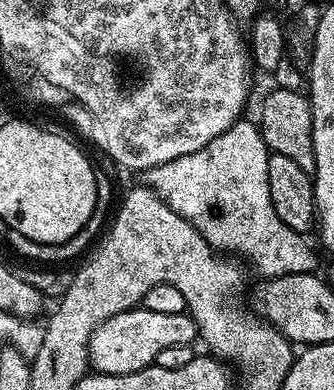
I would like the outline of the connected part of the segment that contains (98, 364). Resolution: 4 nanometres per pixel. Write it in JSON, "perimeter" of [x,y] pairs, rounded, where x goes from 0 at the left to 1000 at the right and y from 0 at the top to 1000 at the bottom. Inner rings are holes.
{"perimeter":[[[428,787],[383,790],[368,805],[320,815],[272,856],[266,928],[281,956],[392,959],[443,944],[488,897],[512,887],[575,885],[593,869],[596,844],[563,797],[536,805],[476,805]]]}

